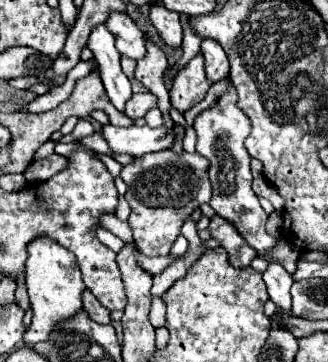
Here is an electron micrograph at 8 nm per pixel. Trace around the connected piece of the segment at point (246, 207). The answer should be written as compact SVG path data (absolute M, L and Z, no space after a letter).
M229 80L227 86L229 88L219 96L219 100L195 118L197 152L211 162L209 178L213 184L213 196L211 196L209 204L217 216L221 216L223 220L229 220L235 226L235 230L243 238L247 238L247 244L251 248L271 248L279 240L271 238L265 232L267 214L259 204L257 194L253 192L253 176L251 176L251 168L249 168L251 156L245 148L245 136L251 132L251 122L247 120L245 112L237 106L233 82Z

